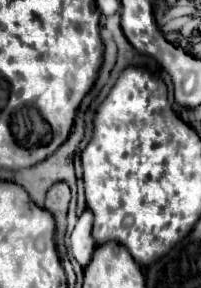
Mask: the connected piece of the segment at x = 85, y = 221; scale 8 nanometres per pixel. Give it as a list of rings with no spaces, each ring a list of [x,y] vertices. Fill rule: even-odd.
[[[85,210],[77,224],[75,230],[71,234],[71,252],[75,256],[75,260],[85,268],[93,256],[95,250],[95,240],[91,236],[91,226],[93,226],[93,214],[89,210]]]

